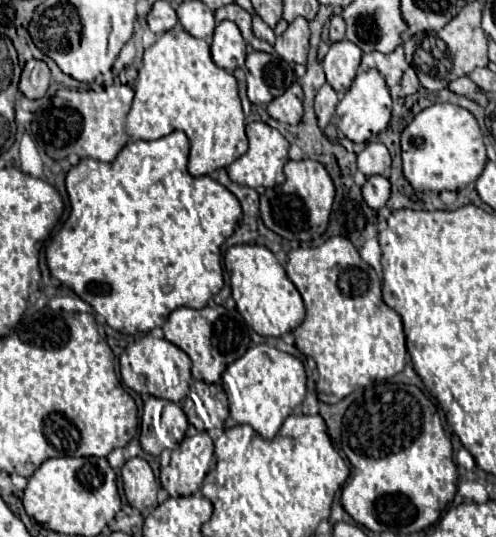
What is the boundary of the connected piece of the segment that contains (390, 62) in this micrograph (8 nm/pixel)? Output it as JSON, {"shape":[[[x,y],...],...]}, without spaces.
{"shape":[[[399,46],[393,54],[381,54],[381,52],[371,52],[371,54],[363,54],[363,62],[361,62],[363,70],[379,70],[385,76],[387,86],[395,86],[401,82],[403,72],[407,70],[407,62],[405,62],[405,54],[403,48]]]}

